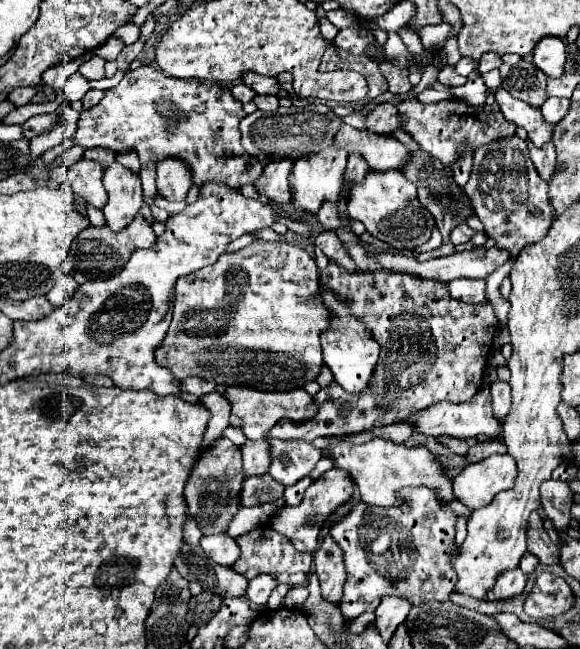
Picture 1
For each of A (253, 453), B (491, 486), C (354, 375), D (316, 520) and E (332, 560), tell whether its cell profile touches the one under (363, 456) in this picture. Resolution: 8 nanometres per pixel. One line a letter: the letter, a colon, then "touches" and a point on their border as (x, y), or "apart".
A: apart
B: touches (452, 489)
C: apart
D: touches (346, 473)
E: apart

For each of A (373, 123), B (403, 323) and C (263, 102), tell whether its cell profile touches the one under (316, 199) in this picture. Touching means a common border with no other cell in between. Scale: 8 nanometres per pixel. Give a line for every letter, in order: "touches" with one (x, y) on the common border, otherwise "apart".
A: apart
B: apart
C: apart

